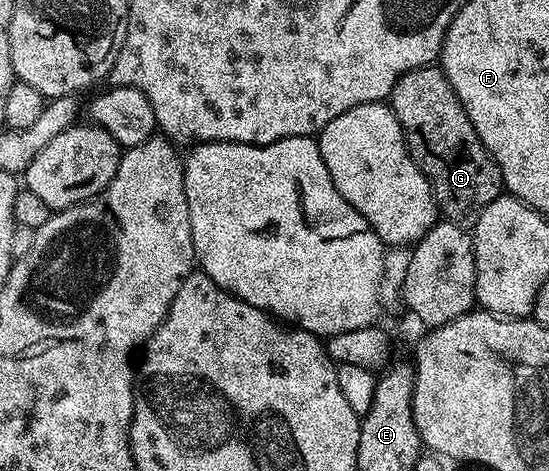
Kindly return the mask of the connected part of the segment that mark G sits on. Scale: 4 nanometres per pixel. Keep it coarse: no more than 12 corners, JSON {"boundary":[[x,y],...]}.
{"boundary":[[443,71],[390,107],[443,219],[476,225],[505,191]]}

